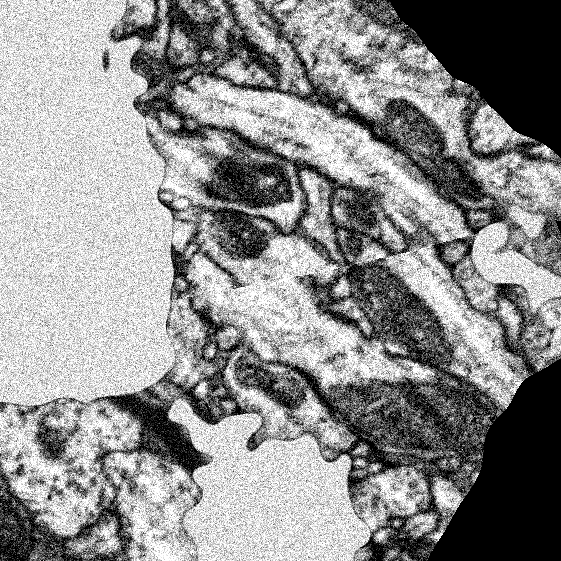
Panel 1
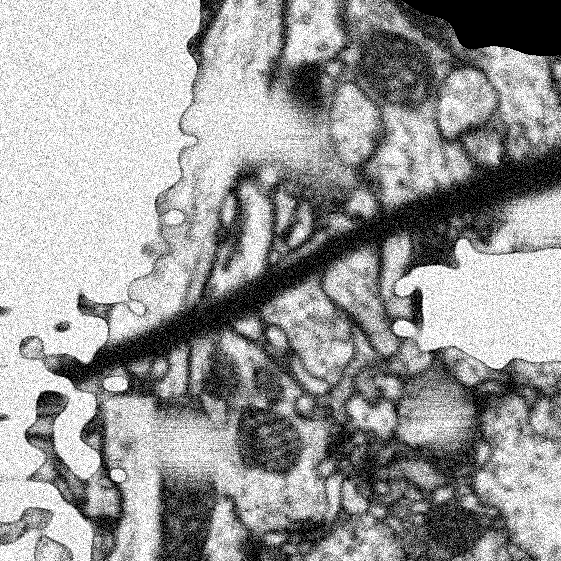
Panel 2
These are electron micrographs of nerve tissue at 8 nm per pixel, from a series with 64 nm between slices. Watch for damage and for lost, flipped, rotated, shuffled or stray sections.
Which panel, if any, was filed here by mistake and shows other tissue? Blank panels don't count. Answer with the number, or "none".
none

